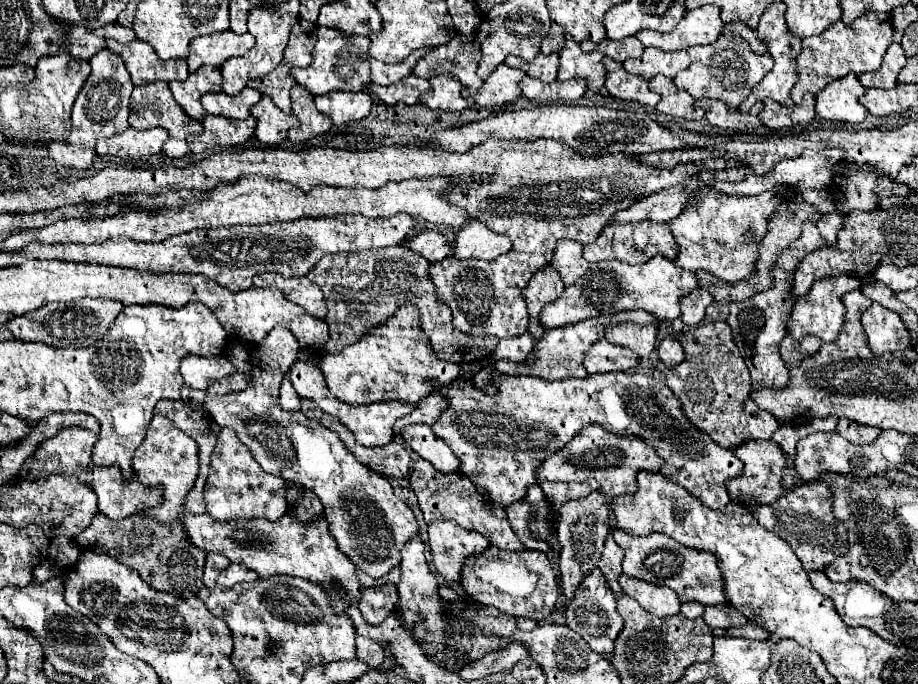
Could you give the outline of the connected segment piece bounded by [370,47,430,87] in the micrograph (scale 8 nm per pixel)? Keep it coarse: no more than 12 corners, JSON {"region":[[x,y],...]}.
{"region":[[416,49],[396,65],[370,57],[372,83],[392,85],[412,73],[430,49]]}

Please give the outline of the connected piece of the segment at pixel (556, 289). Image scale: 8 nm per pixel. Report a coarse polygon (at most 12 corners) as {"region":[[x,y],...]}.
{"region":[[540,269],[524,289],[530,327],[536,343],[544,333],[538,313],[562,291],[558,271]]}

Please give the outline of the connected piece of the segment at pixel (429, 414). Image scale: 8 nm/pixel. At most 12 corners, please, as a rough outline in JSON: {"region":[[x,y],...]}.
{"region":[[442,391],[430,393],[412,413],[396,425],[400,429],[412,423],[432,425],[448,409],[448,397]]}

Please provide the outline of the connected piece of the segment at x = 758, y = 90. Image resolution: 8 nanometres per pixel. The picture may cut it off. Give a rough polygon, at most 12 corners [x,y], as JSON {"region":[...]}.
{"region":[[772,3],[760,17],[758,35],[774,59],[770,73],[740,109],[772,99],[794,105],[796,57],[802,41],[790,35],[786,5]]}

